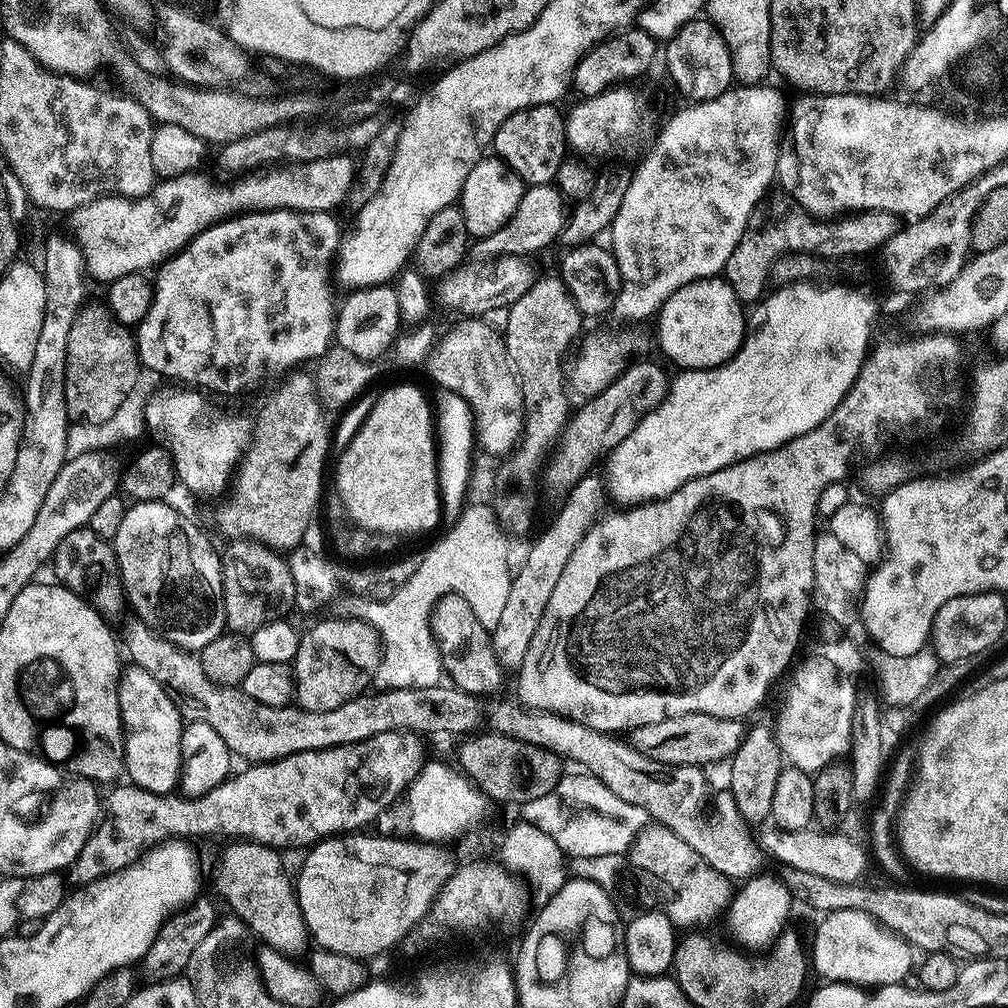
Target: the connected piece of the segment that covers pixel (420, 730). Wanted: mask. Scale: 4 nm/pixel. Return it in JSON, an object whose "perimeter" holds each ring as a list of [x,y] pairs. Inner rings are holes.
{"perimeter":[[[133,622],[133,624],[128,628],[128,648],[126,644],[126,652],[127,655],[128,652],[132,655],[131,663],[135,665],[135,667],[141,668],[142,670],[146,670],[150,673],[153,678],[156,679],[162,687],[164,687],[166,694],[170,694],[170,698],[174,702],[174,706],[180,710],[181,717],[183,717],[185,721],[197,720],[198,722],[206,722],[210,726],[214,726],[214,730],[217,734],[219,734],[219,736],[221,736],[222,742],[226,742],[227,748],[232,752],[232,754],[239,759],[240,757],[244,758],[244,761],[246,762],[268,763],[271,760],[278,760],[282,757],[289,756],[292,753],[301,753],[302,750],[328,749],[338,745],[353,744],[354,742],[364,741],[366,738],[373,737],[376,733],[413,731],[424,736],[427,736],[426,734],[440,734],[442,732],[446,734],[460,734],[472,729],[474,723],[476,723],[480,718],[480,710],[477,702],[479,699],[475,697],[473,693],[464,692],[460,688],[448,684],[445,684],[446,686],[435,686],[435,684],[429,684],[425,688],[399,688],[398,690],[392,691],[383,689],[380,690],[380,693],[378,694],[370,694],[371,692],[366,692],[351,699],[350,701],[345,702],[342,706],[338,706],[338,708],[328,711],[306,711],[306,709],[301,708],[296,704],[291,704],[286,707],[265,706],[262,702],[257,702],[254,698],[250,698],[249,695],[246,695],[241,687],[222,688],[210,682],[202,670],[199,655],[193,654],[185,649],[179,648],[178,646],[174,646],[174,642],[166,642],[162,637],[156,635],[156,631],[154,631],[150,626],[146,626],[145,624],[139,622]]]}

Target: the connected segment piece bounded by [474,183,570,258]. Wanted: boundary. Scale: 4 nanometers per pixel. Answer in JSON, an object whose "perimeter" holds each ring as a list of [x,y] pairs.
{"perimeter":[[[555,183],[533,184],[525,187],[522,194],[522,202],[518,202],[518,210],[494,234],[477,239],[474,244],[478,253],[485,257],[493,258],[503,256],[504,253],[533,254],[540,252],[543,248],[548,248],[552,243],[559,241],[563,234],[565,225],[569,219],[569,209],[564,209],[566,197]]]}

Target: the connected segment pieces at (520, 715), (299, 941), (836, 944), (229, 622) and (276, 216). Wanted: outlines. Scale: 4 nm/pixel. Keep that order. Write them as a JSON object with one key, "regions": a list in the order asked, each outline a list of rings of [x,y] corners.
{"regions":[[[[519,702],[513,704],[500,704],[492,714],[491,731],[500,732],[504,736],[514,738],[518,742],[526,742],[530,746],[543,746],[546,750],[557,752],[565,761],[573,760],[574,765],[579,766],[584,772],[601,780],[603,791],[610,797],[616,796],[619,802],[628,802],[633,806],[642,806],[647,814],[663,828],[669,828],[686,846],[690,846],[709,866],[718,870],[723,876],[733,882],[743,882],[761,875],[765,871],[764,860],[766,853],[756,840],[751,836],[749,825],[744,823],[742,814],[738,814],[738,806],[734,802],[731,791],[715,792],[708,785],[704,777],[705,769],[694,766],[674,766],[654,762],[654,758],[646,758],[646,754],[638,754],[632,748],[631,743],[622,741],[615,735],[607,732],[599,732],[590,726],[580,724],[576,720],[568,720],[553,712],[533,712]]],[[[231,844],[234,845],[225,850],[216,876],[216,888],[231,907],[231,913],[239,917],[254,936],[260,936],[265,947],[291,958],[302,953],[310,944],[310,935],[297,900],[295,883],[285,873],[283,855],[266,844]]],[[[834,910],[823,917],[816,928],[816,937],[810,944],[810,964],[824,982],[846,983],[873,990],[891,984],[903,985],[907,975],[914,972],[914,950],[904,938],[880,924],[873,916],[862,910]]],[[[236,538],[231,541],[228,549],[223,549],[220,557],[222,578],[224,579],[224,605],[226,606],[226,628],[229,633],[237,636],[252,637],[262,626],[275,620],[285,619],[291,608],[297,607],[296,587],[294,578],[290,574],[287,559],[277,549],[267,548],[257,540]]],[[[285,208],[273,212],[245,212],[221,220],[219,224],[212,224],[206,231],[197,234],[182,251],[159,265],[155,273],[152,305],[146,318],[134,332],[141,365],[150,370],[158,370],[158,374],[163,378],[200,381],[210,391],[230,396],[242,388],[250,387],[263,372],[268,372],[271,368],[284,368],[287,364],[300,366],[303,365],[300,364],[303,360],[318,361],[333,343],[336,331],[338,308],[335,303],[332,305],[332,284],[328,281],[328,275],[331,277],[334,272],[334,261],[340,250],[342,231],[340,232],[334,217],[332,212],[295,212]]]]}

